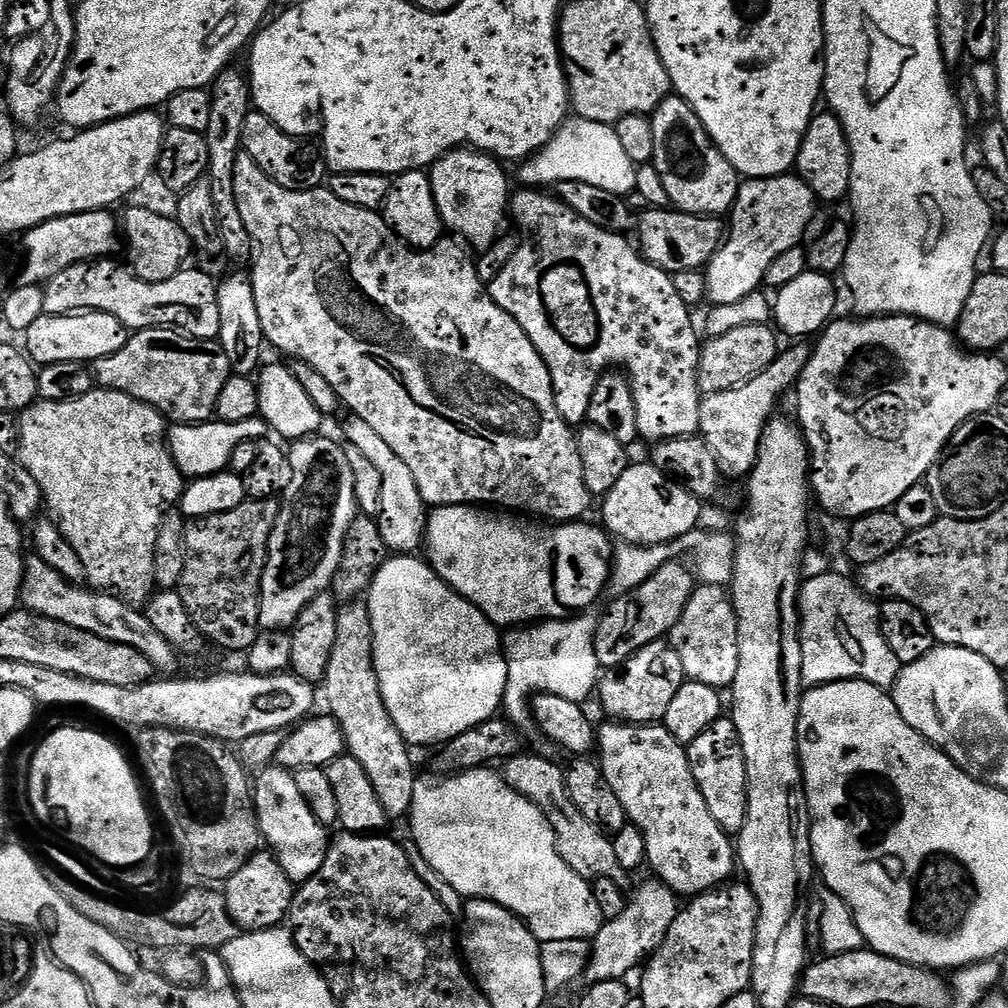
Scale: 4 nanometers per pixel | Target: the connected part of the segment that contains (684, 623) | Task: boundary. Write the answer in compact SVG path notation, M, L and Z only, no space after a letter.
M718 584L693 587L686 610L682 610L682 618L678 618L672 627L670 642L674 650L678 650L688 680L702 682L717 690L731 689L734 674L738 674L738 618L729 589Z

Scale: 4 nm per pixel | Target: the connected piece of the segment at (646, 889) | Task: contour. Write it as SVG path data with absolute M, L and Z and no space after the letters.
M659 878L651 879L636 893L631 893L628 906L618 914L618 918L604 920L598 934L592 937L588 965L583 974L588 984L628 978L636 967L637 971L658 950L658 946L662 946L678 911L678 897Z

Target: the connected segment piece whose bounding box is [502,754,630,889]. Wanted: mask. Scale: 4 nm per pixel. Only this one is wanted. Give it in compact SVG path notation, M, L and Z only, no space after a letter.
M521 754L511 756L503 761L502 775L504 780L518 794L522 794L530 802L534 802L546 814L550 826L554 830L554 838L558 846L558 854L562 854L562 862L570 866L579 876L586 881L593 881L596 877L610 878L610 882L618 882L618 886L623 889L629 887L630 873L622 866L618 866L618 858L614 855L614 846L609 833L603 832L574 802L570 802L568 791L566 790L565 769L559 768L552 760L547 760L544 756L528 756Z

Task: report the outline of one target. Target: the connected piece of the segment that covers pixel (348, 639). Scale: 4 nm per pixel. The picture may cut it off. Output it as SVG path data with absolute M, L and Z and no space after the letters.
M363 599L344 602L338 608L338 638L334 638L334 651L330 653L330 666L322 681L322 696L328 699L327 711L342 726L347 755L358 758L362 770L370 777L378 802L390 818L407 817L412 811L414 786L418 771L412 765L408 741L402 738L394 718L382 702L378 674L374 666L374 630L370 610Z

